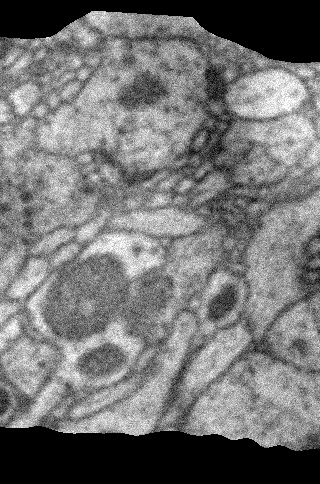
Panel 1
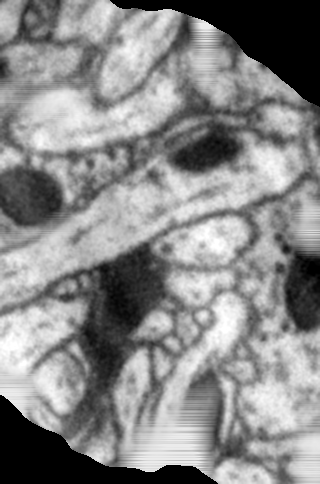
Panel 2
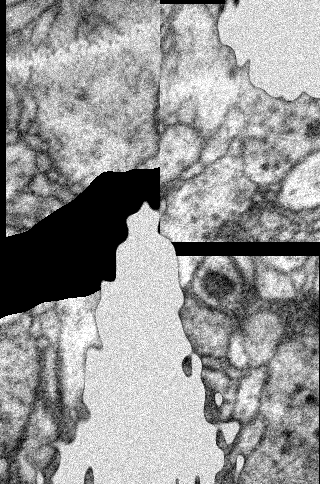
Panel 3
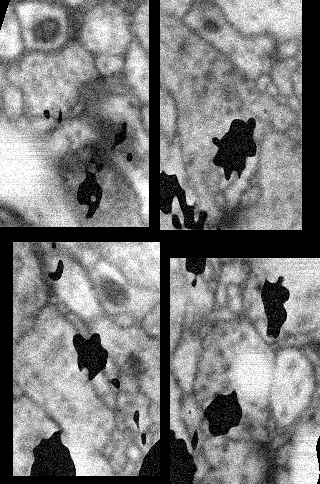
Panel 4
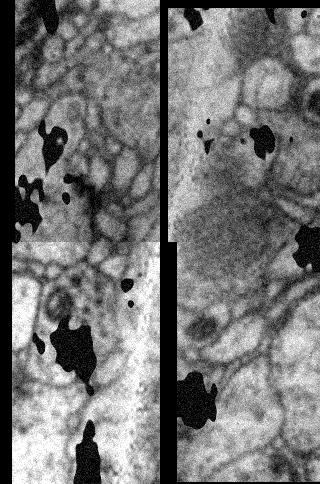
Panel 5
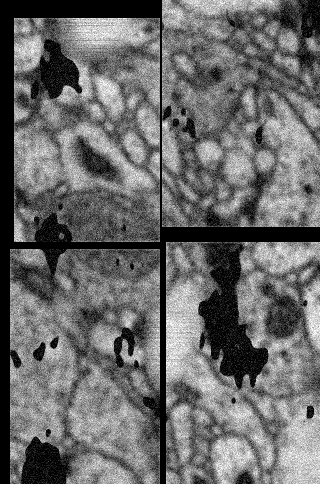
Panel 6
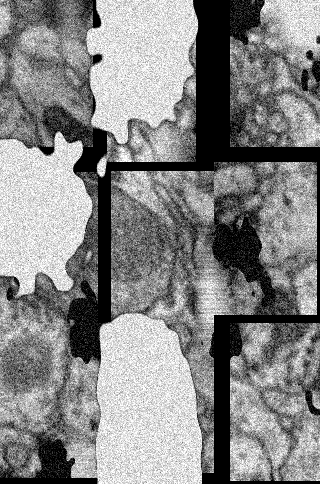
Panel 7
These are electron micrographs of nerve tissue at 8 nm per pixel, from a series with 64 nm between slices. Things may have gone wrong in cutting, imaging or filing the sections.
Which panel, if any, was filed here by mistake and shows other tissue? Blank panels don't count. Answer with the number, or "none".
2

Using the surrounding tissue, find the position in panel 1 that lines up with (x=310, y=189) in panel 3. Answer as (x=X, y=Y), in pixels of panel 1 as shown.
(x=269, y=88)

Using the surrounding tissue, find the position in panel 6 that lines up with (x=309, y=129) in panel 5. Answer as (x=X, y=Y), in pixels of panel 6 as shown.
(x=27, y=129)

